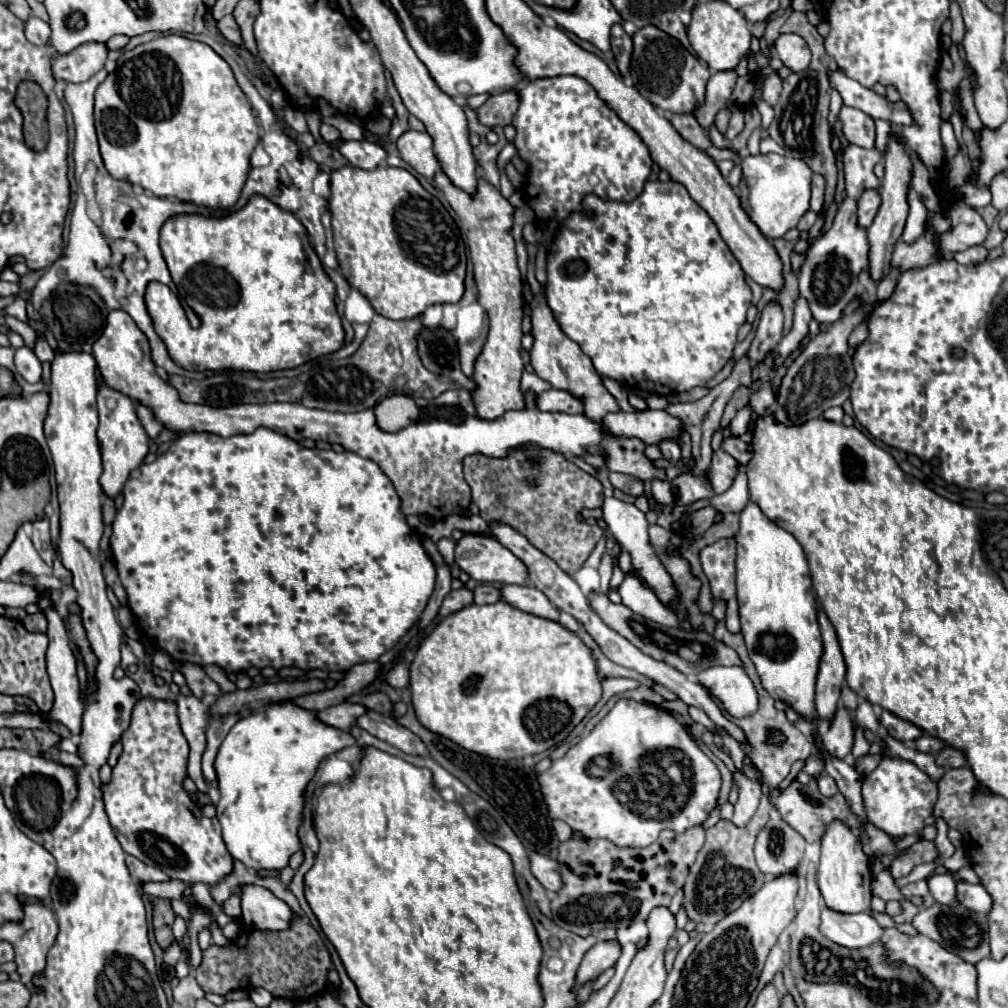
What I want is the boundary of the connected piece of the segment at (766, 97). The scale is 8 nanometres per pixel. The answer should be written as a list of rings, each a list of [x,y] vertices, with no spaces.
[[[772,70],[772,72],[764,78],[764,82],[762,82],[762,90],[760,90],[760,92],[762,92],[762,100],[774,108],[776,102],[778,102],[780,90],[782,90],[782,78],[780,78],[778,70]]]

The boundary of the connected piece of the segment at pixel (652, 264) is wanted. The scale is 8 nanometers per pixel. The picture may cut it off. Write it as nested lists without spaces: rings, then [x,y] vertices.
[[[646,182],[644,190],[640,196],[636,196],[632,202],[612,202],[612,200],[602,200],[596,194],[584,196],[582,210],[576,210],[568,214],[568,218],[562,220],[558,234],[554,242],[550,244],[548,258],[546,258],[546,304],[552,310],[558,326],[562,332],[574,340],[580,350],[594,362],[594,368],[600,376],[612,378],[620,382],[624,388],[638,388],[642,392],[650,394],[670,394],[670,392],[688,392],[696,386],[704,386],[708,380],[712,380],[724,364],[730,360],[732,350],[736,346],[736,332],[738,328],[746,322],[746,310],[752,302],[752,290],[746,284],[744,272],[722,240],[716,224],[710,220],[710,216],[690,198],[688,190],[678,184],[678,182]]]

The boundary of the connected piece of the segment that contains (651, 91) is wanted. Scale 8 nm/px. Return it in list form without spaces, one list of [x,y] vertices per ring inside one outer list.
[[[646,26],[634,34],[630,74],[634,86],[648,102],[672,114],[694,114],[694,110],[704,104],[706,82],[710,78],[710,70],[698,62],[696,56],[692,56],[676,38],[656,26]]]

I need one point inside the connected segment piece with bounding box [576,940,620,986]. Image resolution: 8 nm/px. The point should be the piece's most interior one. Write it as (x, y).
(601, 956)

